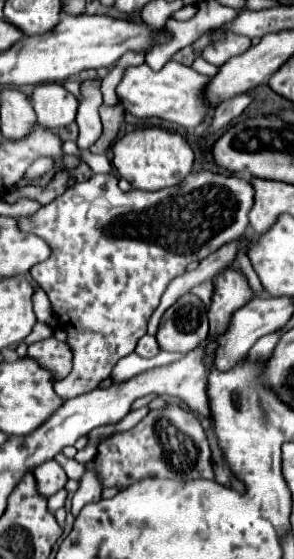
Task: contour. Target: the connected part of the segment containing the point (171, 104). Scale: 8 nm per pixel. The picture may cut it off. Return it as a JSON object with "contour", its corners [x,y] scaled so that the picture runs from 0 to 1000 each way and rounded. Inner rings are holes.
{"contour":[[[568,109],[541,127],[520,127],[507,116],[486,113],[473,120],[439,120],[425,127],[418,145],[398,152],[398,170],[425,188],[425,199],[439,199],[459,209],[541,209],[616,227],[656,231],[684,224],[724,195],[697,174],[704,152],[711,138],[677,134],[650,120],[609,116],[602,109]]]}

